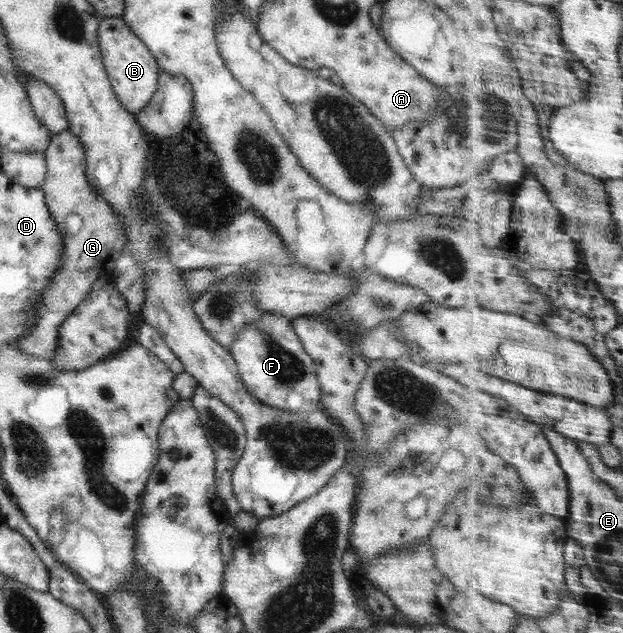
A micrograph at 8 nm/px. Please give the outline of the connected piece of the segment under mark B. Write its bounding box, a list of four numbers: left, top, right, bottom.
[98,17,162,114]

